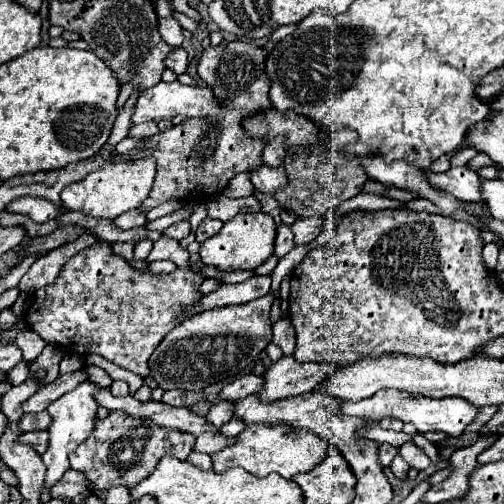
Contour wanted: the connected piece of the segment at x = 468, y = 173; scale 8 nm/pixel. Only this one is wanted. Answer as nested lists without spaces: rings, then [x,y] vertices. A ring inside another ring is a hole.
[[[467,165],[451,167],[445,173],[429,171],[429,177],[431,177],[431,181],[435,181],[435,185],[439,185],[439,189],[451,191],[455,197],[459,197],[463,201],[477,201],[477,203],[483,201],[481,179]]]

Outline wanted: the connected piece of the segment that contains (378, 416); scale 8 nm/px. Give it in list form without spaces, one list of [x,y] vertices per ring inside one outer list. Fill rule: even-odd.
[[[379,391],[373,397],[367,397],[357,403],[341,403],[341,409],[347,415],[369,417],[375,421],[381,421],[383,417],[395,417],[395,419],[413,423],[419,433],[435,431],[435,433],[445,433],[447,437],[459,437],[479,411],[475,405],[471,405],[469,401],[463,401],[459,397],[431,399],[431,397],[423,397],[423,395],[411,395],[407,391]]]

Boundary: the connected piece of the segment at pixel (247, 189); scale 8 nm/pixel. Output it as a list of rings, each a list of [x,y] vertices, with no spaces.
[[[239,173],[235,179],[229,181],[229,185],[223,189],[223,195],[229,197],[229,199],[235,199],[235,197],[245,197],[245,195],[251,195],[253,193],[253,185],[251,185],[251,177],[249,173]]]

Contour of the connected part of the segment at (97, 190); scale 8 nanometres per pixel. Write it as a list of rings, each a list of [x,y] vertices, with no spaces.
[[[153,157],[131,163],[113,163],[113,159],[107,159],[103,169],[89,173],[77,183],[67,185],[67,189],[63,189],[61,193],[61,201],[69,211],[81,211],[99,219],[117,219],[119,215],[137,209],[149,197],[155,181],[155,171],[157,167]]]

